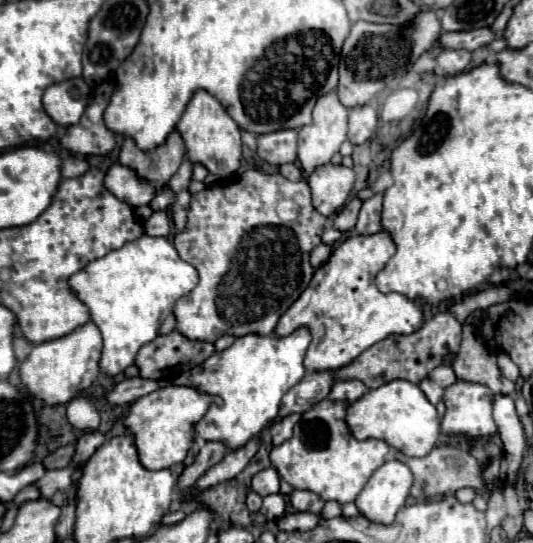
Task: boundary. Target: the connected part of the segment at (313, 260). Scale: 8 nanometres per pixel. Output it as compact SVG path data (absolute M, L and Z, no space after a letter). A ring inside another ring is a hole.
M320 244L320 246L316 246L316 248L312 250L312 254L310 254L310 264L312 264L314 268L318 268L320 264L324 264L324 262L328 260L330 254L332 254L332 248L326 246L326 244Z

